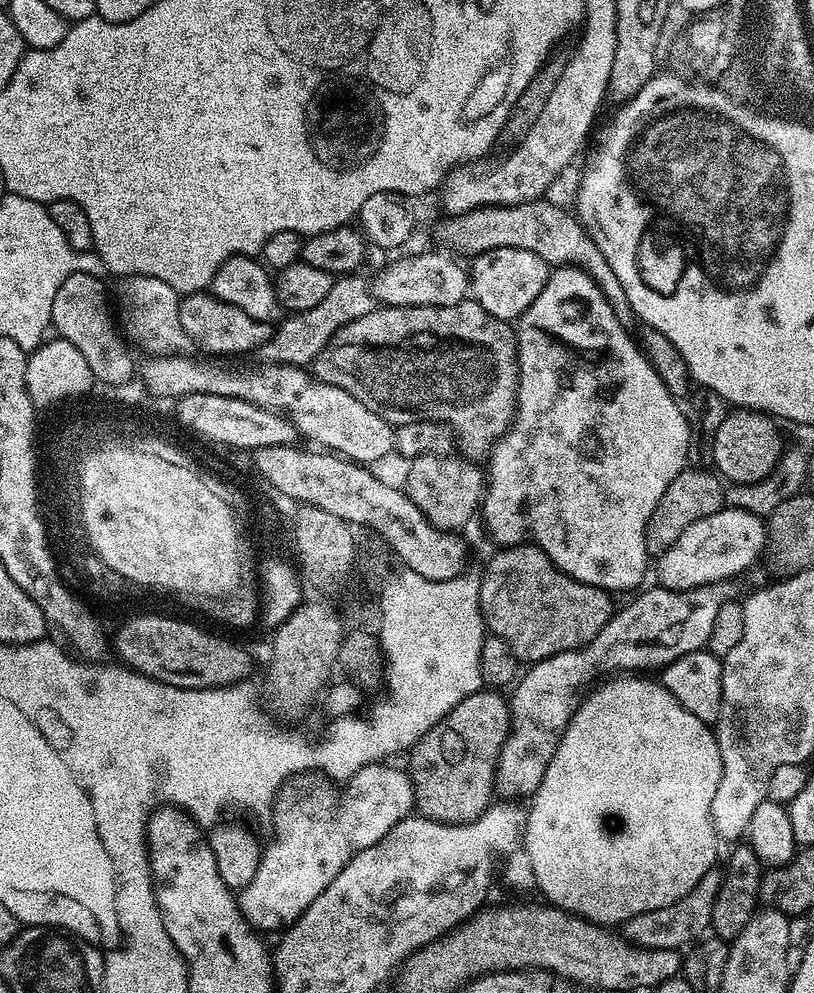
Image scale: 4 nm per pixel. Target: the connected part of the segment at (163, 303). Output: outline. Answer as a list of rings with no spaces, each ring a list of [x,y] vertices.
[[[121,276],[115,281],[114,308],[118,313],[118,324],[123,335],[144,354],[188,354],[193,351],[192,339],[182,330],[180,317],[181,297],[166,282],[149,276]]]

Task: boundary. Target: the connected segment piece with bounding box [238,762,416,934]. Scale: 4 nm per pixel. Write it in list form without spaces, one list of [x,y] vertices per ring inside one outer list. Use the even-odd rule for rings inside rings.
[[[388,762],[367,764],[346,781],[341,787],[344,789],[340,796],[336,796],[329,783],[314,783],[310,778],[305,779],[308,781],[302,787],[292,782],[280,789],[280,795],[276,797],[270,812],[276,837],[269,848],[267,845],[260,853],[260,865],[258,874],[254,874],[254,882],[238,892],[242,914],[257,932],[279,933],[295,924],[299,916],[314,902],[314,898],[318,898],[318,894],[322,894],[322,890],[326,890],[326,886],[330,886],[334,878],[338,878],[338,874],[352,861],[353,856],[386,838],[386,834],[390,834],[390,830],[398,826],[398,822],[413,815],[416,808],[415,788],[409,773],[403,767],[391,768],[390,765]]]

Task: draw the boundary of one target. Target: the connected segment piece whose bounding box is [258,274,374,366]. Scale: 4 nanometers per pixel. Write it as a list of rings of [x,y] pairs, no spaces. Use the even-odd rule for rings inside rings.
[[[360,274],[341,275],[333,279],[330,291],[326,298],[322,298],[322,302],[318,302],[318,306],[293,312],[275,325],[272,337],[258,349],[258,356],[261,356],[259,359],[269,364],[311,365],[334,333],[342,330],[342,326],[362,318],[362,314],[370,314],[373,307],[374,299],[369,281],[364,281]]]

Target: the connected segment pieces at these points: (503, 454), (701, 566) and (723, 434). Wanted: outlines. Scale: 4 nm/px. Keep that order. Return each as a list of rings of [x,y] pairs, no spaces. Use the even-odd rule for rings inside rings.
[[[556,266],[549,271],[546,286],[542,286],[542,294],[538,294],[538,298],[534,298],[534,302],[528,307],[520,319],[515,321],[514,331],[516,333],[516,367],[519,368],[518,374],[518,390],[516,391],[516,418],[512,425],[508,427],[507,432],[497,440],[496,445],[492,447],[490,455],[487,457],[486,465],[486,491],[482,497],[482,516],[484,512],[484,524],[488,527],[488,532],[497,540],[497,545],[511,546],[513,544],[532,544],[536,548],[541,548],[554,562],[554,566],[558,570],[562,570],[570,578],[574,578],[583,584],[589,584],[595,588],[602,588],[609,594],[617,594],[616,592],[628,592],[639,589],[645,583],[644,571],[648,568],[650,557],[646,550],[646,522],[650,522],[650,514],[654,514],[654,506],[658,506],[658,502],[662,502],[662,494],[666,494],[666,486],[670,486],[670,482],[674,482],[674,478],[678,478],[678,474],[689,467],[688,451],[690,450],[690,430],[692,425],[689,417],[684,417],[684,412],[679,408],[677,397],[670,394],[670,390],[666,390],[666,386],[662,382],[662,378],[658,378],[658,374],[654,370],[652,361],[644,355],[641,345],[632,341],[633,333],[629,329],[624,328],[622,322],[614,314],[614,310],[610,306],[610,302],[602,294],[602,290],[594,282],[594,278],[590,278],[590,274],[586,274],[580,268],[571,266]]]
[[[725,506],[719,512],[710,514],[706,518],[698,518],[698,522],[693,522],[690,526],[686,526],[686,530],[682,533],[682,538],[678,538],[678,542],[674,542],[674,546],[670,546],[670,550],[666,550],[658,558],[660,564],[656,568],[656,572],[660,575],[659,583],[670,590],[678,590],[685,592],[691,588],[698,586],[706,586],[714,582],[722,582],[739,577],[739,572],[744,572],[756,559],[759,558],[760,552],[766,548],[766,524],[761,517],[746,510]]]
[[[729,411],[711,442],[710,460],[713,465],[716,463],[715,471],[733,485],[756,483],[771,475],[786,451],[779,426],[781,427],[767,412]]]

